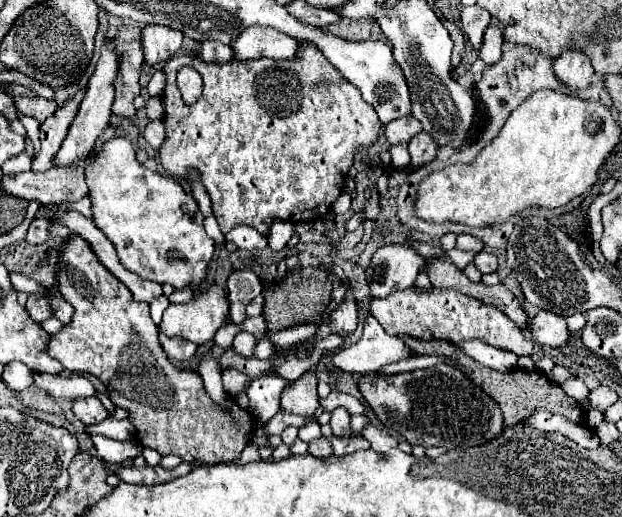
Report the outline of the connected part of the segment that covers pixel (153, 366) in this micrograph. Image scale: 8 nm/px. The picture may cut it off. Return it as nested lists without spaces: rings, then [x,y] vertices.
[[[70,238],[62,246],[58,288],[64,300],[74,306],[74,318],[68,326],[62,326],[58,334],[50,336],[50,342],[46,346],[48,354],[74,374],[84,372],[96,376],[106,386],[112,404],[128,412],[128,420],[134,424],[134,438],[142,446],[154,448],[162,456],[176,454],[184,462],[200,460],[204,464],[220,464],[236,462],[240,458],[240,452],[246,444],[250,444],[254,432],[254,418],[250,410],[242,408],[236,396],[228,396],[222,404],[214,402],[204,388],[202,376],[196,370],[174,366],[166,358],[158,342],[156,324],[150,318],[148,304],[134,300],[130,290],[102,266],[90,246],[80,238]]]

